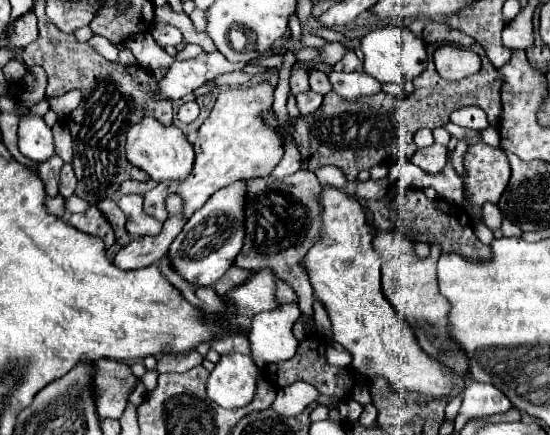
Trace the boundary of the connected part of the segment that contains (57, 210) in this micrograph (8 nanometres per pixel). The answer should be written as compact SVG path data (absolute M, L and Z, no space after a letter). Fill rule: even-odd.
M58 196L58 198L48 198L48 202L46 202L46 206L48 206L48 210L52 212L52 214L56 214L56 216L60 216L60 218L66 218L66 216L70 216L70 212L66 210L66 198L62 198L62 196Z

